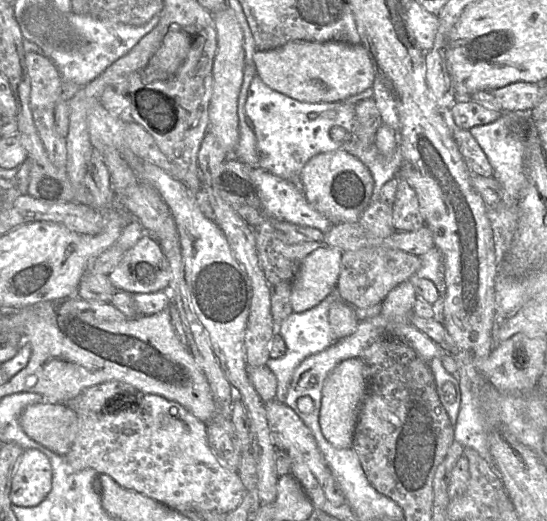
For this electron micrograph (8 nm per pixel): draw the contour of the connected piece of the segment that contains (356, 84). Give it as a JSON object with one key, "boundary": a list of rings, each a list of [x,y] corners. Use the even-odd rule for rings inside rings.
{"boundary":[[[295,40],[271,50],[256,50],[256,73],[270,88],[309,103],[332,103],[359,94],[372,86],[375,71],[365,47],[338,41]]]}

